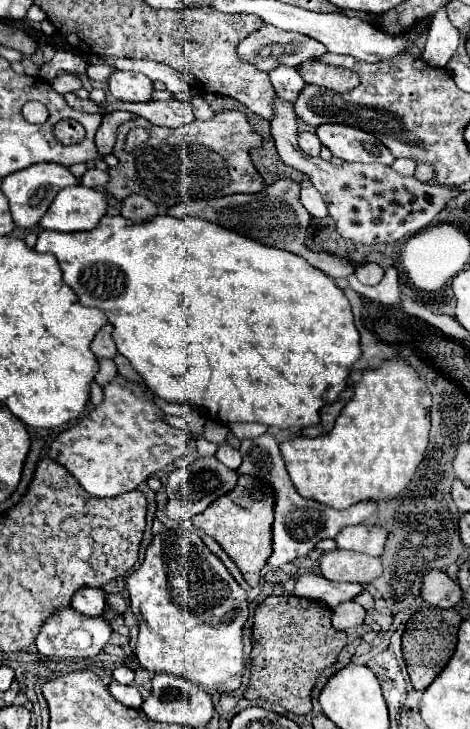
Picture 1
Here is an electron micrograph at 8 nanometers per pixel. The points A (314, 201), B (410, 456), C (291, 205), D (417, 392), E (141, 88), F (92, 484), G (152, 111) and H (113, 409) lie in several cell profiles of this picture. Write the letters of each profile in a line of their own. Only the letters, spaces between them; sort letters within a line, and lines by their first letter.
A
B D
C
E
F H
G

